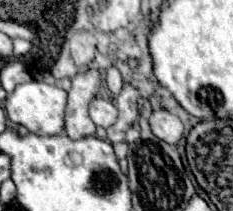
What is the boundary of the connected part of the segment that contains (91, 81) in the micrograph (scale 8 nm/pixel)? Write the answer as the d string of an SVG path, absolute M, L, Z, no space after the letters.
M85 70L75 74L65 114L65 134L69 138L77 140L95 134L95 124L89 118L89 104L97 96L101 84L103 80L99 70Z

